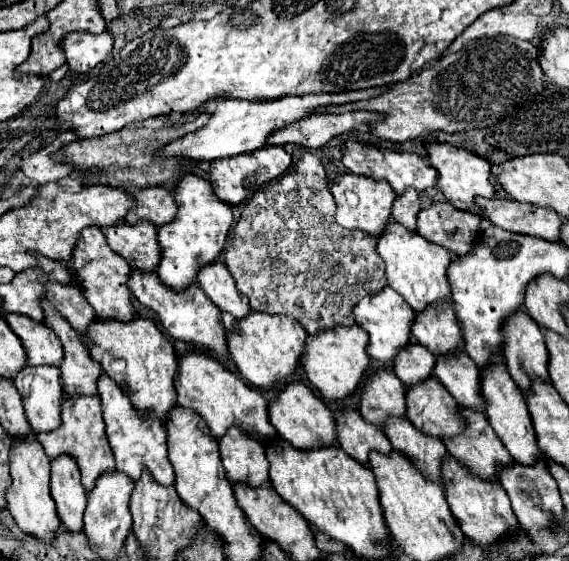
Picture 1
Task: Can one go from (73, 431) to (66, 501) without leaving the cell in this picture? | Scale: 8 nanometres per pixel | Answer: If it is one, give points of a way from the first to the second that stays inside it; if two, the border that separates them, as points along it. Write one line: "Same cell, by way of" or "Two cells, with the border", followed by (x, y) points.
Two cells, with the border (52, 461), (55, 458), (59, 458), (59, 456), (72, 456), (74, 461), (77, 462), (81, 473), (81, 482), (87, 493)

